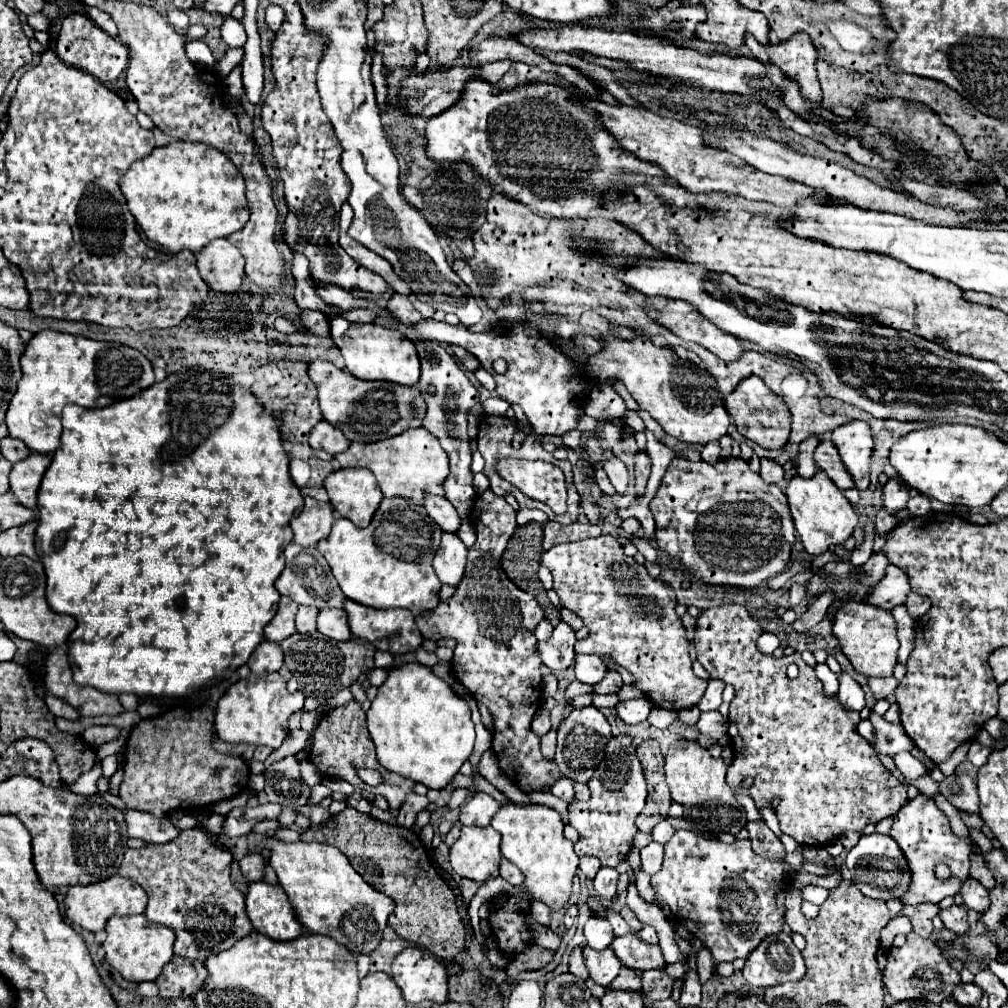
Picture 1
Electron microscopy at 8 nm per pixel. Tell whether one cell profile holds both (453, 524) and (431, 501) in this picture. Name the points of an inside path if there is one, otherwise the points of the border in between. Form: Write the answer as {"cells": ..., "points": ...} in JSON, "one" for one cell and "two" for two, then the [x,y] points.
{"cells":"one","points":[[431,510]]}

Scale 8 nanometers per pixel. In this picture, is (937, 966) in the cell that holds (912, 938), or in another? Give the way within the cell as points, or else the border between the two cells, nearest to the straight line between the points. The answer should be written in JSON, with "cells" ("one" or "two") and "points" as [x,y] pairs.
{"cells":"one","points":[[922,953]]}

